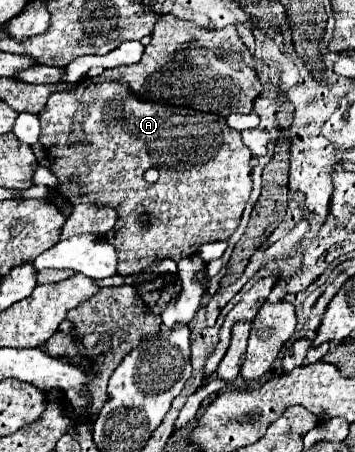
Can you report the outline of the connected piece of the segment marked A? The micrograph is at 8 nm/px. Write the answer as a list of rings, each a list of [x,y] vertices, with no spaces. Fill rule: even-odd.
[[[84,79],[84,83],[74,89],[56,89],[50,93],[50,99],[46,101],[44,109],[38,113],[40,119],[40,143],[52,153],[54,163],[50,165],[50,171],[60,179],[60,187],[58,191],[72,203],[96,203],[96,205],[114,205],[114,209],[118,209],[118,221],[114,225],[114,229],[106,235],[106,241],[110,241],[116,251],[118,251],[118,275],[128,277],[128,275],[142,275],[144,271],[148,271],[154,263],[160,263],[162,259],[174,259],[174,261],[182,261],[184,257],[190,257],[198,251],[200,245],[210,243],[210,241],[222,241],[228,239],[242,217],[244,205],[250,197],[252,191],[252,181],[250,181],[250,159],[252,153],[250,149],[242,143],[240,133],[230,129],[226,125],[224,117],[216,117],[210,113],[202,113],[202,111],[194,111],[188,107],[176,107],[176,105],[166,105],[166,103],[150,103],[150,101],[142,101],[138,99],[130,87],[122,81],[100,81],[100,83],[92,83],[90,79]],[[156,167],[160,171],[160,179],[152,185],[148,185],[144,181],[144,171]]]

